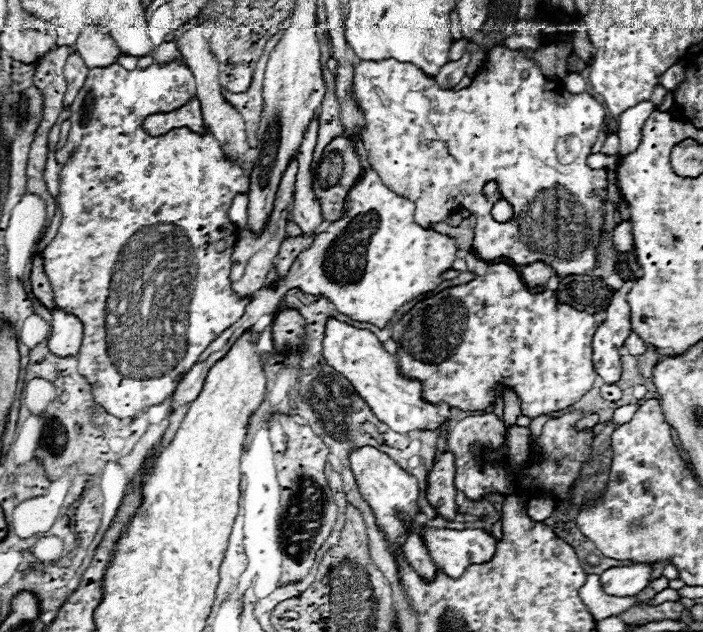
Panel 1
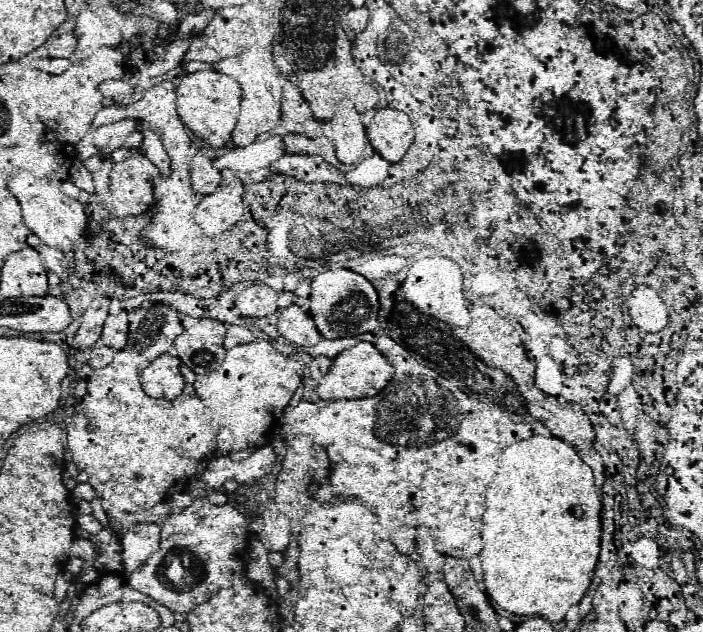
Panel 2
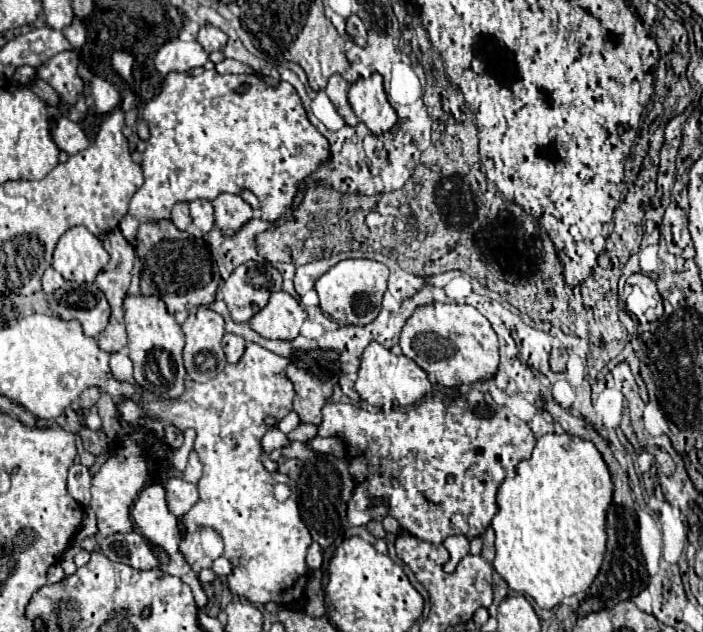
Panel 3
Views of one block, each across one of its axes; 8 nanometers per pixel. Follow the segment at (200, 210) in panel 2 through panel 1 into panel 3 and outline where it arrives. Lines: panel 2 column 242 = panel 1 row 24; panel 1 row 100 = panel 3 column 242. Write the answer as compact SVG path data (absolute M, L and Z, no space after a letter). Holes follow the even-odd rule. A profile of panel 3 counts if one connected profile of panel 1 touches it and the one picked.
M220 194L212 202L212 206L214 206L216 228L222 230L222 234L228 238L232 238L252 218L250 204L246 204L236 194Z

